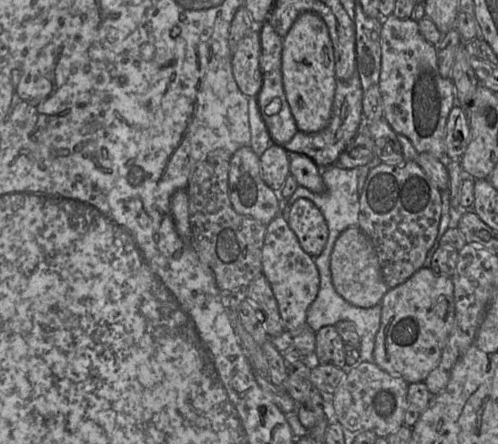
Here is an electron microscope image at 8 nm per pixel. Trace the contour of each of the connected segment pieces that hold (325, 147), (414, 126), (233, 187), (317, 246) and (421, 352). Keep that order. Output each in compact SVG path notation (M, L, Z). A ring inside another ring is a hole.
M357 70L349 79L345 81L337 80L332 115L328 126L319 132L311 134L298 131L288 143L283 145L283 147L288 152L306 155L321 169L334 165L340 154L345 150L363 125L363 93L364 91Z
M390 15L383 18L382 30L381 30L381 71L378 83L382 101L383 101L383 119L388 122L391 128L398 134L407 137L418 153L429 153L438 159L447 159L445 157L445 128L446 122L452 107L456 104L456 96L454 90L454 84L451 78L443 78L438 71L437 56L435 45L429 43L423 38L419 32L418 22L409 19L400 19L394 15Z
M246 146L235 151L229 161L229 197L233 208L242 215L249 216L268 225L281 212L281 198L263 181L259 157Z
M300 198L292 204L286 219L302 249L314 258L319 256L329 235L327 222L319 208L310 200Z
M423 266L404 283L389 289L381 300L381 324L373 362L410 383L423 382L437 366L454 324L451 277Z

